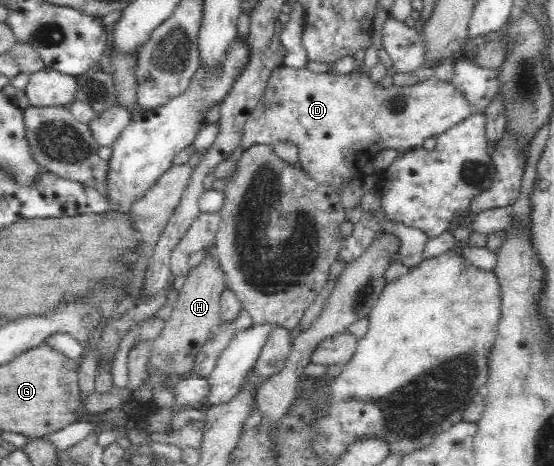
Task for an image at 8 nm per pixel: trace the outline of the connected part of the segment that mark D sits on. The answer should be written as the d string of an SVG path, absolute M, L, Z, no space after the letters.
M280 65L270 72L260 101L250 111L240 144L246 149L255 143L275 144L288 140L298 146L302 170L318 183L330 184L340 191L342 181L362 178L362 167L385 147L395 147L398 151L422 147L426 137L438 136L472 114L472 104L464 91L435 76L412 86L384 88L372 83L363 70L336 75Z

